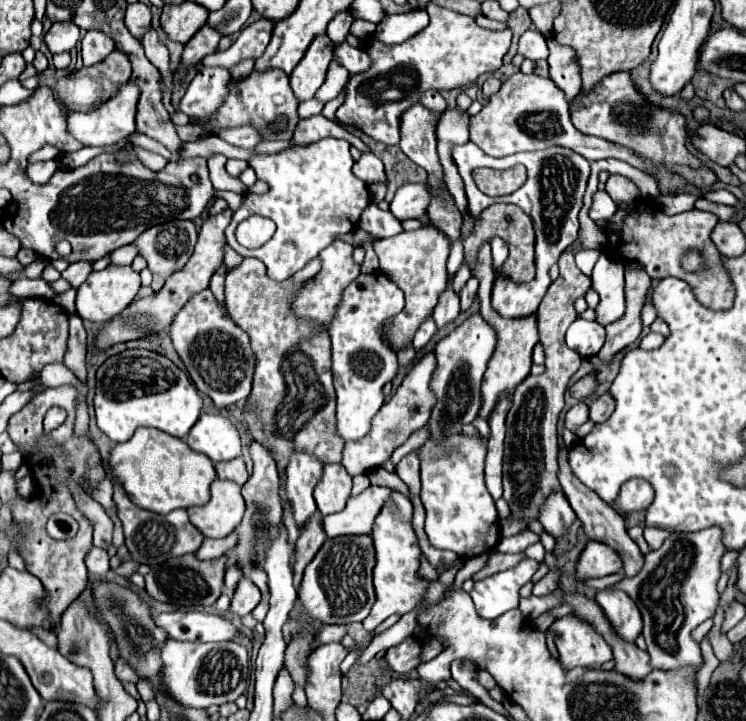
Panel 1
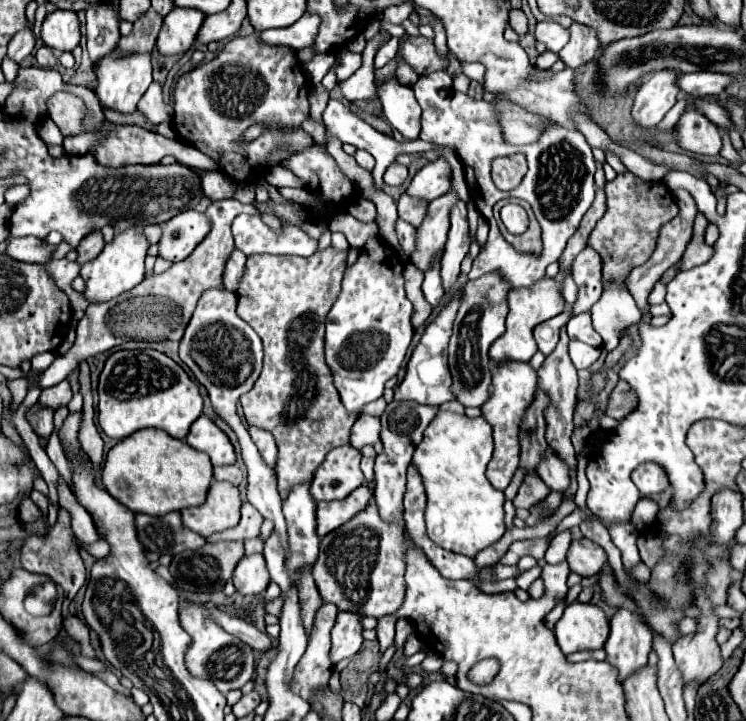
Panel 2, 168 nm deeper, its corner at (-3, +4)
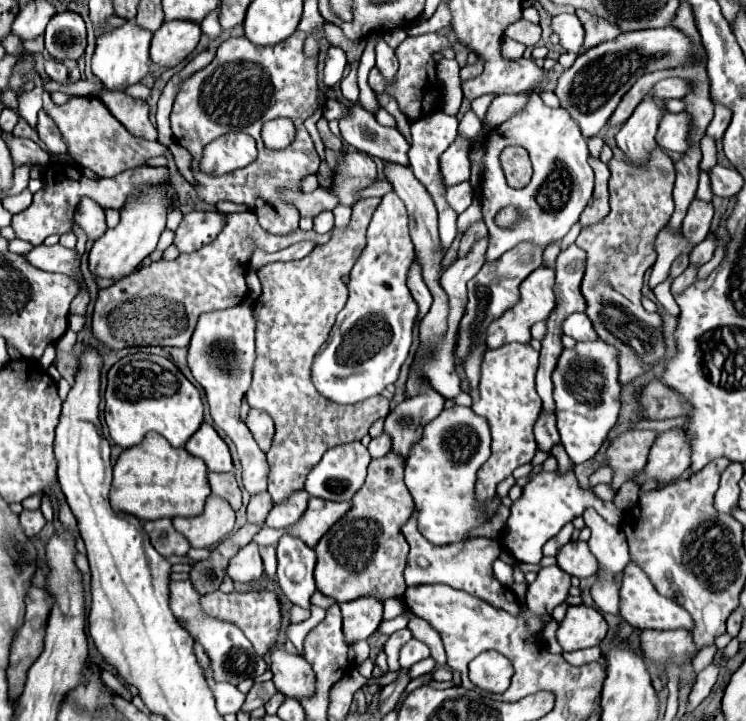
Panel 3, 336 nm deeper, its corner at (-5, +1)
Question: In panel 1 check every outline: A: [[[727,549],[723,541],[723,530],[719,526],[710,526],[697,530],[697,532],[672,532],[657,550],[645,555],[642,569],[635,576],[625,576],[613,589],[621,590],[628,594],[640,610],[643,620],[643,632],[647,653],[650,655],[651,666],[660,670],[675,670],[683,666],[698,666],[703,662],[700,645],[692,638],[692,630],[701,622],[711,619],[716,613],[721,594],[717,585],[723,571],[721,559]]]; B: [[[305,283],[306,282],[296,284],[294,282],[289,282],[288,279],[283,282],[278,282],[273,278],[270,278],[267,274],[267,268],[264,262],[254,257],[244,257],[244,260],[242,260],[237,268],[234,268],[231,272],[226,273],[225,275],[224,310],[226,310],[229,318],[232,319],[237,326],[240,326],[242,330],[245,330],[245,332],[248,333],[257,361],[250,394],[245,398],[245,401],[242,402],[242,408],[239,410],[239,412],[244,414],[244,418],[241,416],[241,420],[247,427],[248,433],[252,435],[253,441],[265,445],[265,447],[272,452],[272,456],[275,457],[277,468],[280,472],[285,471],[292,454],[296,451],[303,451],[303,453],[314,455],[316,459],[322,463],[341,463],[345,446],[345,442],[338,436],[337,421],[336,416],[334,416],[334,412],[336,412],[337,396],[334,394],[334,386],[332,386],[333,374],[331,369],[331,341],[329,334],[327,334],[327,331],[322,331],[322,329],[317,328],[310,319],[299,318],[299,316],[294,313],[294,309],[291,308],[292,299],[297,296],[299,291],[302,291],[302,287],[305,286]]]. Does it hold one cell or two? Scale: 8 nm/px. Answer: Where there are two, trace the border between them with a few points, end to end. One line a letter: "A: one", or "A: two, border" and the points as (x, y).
A: one
B: one

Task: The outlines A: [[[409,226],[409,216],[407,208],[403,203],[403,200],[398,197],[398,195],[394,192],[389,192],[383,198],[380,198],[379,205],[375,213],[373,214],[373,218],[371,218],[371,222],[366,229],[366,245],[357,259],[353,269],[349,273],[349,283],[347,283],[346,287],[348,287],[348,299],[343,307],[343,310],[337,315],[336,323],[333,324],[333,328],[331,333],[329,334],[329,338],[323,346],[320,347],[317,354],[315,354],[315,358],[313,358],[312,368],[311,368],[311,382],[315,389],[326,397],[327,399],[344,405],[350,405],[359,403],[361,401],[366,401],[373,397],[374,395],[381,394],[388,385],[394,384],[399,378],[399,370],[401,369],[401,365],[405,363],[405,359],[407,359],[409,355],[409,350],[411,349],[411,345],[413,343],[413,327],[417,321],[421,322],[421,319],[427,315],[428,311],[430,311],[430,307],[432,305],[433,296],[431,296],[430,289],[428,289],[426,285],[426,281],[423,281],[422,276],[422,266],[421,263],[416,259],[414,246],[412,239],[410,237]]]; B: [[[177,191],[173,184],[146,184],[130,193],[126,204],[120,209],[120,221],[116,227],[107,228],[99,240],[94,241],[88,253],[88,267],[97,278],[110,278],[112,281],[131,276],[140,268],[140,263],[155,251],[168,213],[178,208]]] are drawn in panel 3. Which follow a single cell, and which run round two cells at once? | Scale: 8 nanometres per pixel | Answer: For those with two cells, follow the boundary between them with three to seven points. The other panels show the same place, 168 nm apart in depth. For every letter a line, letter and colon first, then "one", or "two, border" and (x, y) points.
A: two, border (415, 258), (411, 262), (407, 273), (406, 284), (417, 306), (416, 321)
B: one

